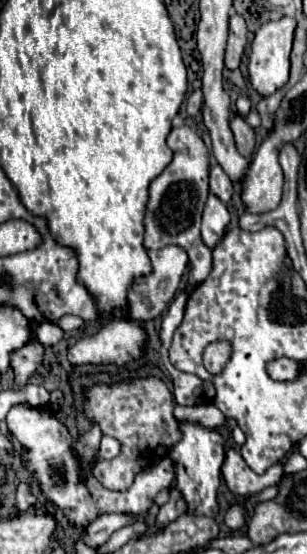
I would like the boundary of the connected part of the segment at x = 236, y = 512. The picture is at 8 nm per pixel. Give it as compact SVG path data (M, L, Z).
M233 505L233 507L227 511L227 515L225 515L225 523L227 523L227 527L231 527L231 529L241 529L243 523L245 523L245 519L243 519L243 507L241 507L241 505Z

